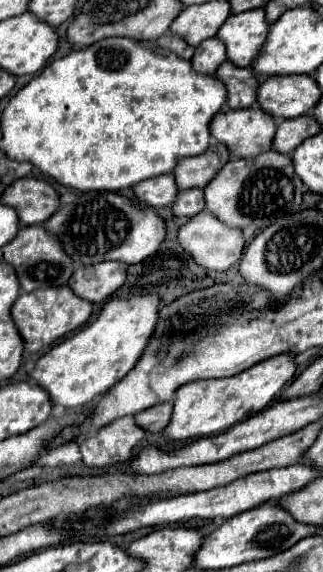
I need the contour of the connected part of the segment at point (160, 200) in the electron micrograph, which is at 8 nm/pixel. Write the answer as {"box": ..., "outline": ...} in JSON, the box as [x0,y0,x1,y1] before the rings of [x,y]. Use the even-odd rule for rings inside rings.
{"box":[133,173,177,207],"outline":[[[171,173],[163,177],[153,177],[151,181],[141,181],[133,187],[135,197],[149,207],[165,207],[171,205],[177,197],[177,185]]]}

